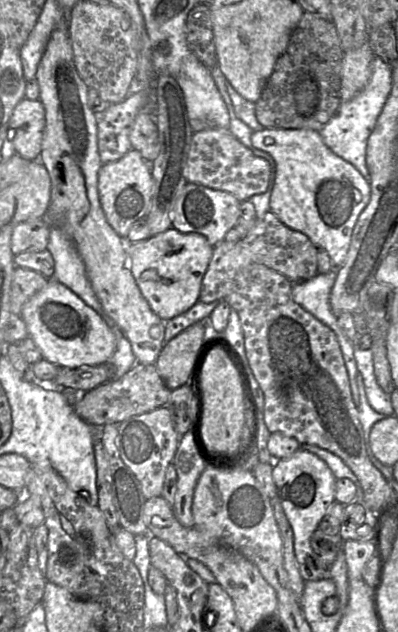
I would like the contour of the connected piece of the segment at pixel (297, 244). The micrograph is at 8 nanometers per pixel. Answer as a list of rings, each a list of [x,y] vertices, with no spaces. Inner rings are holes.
[[[271,211],[257,218],[247,236],[236,242],[221,241],[203,277],[199,301],[222,301],[232,292],[238,272],[251,264],[262,264],[284,275],[292,284],[303,283],[318,274],[317,247],[303,233],[283,224]]]

